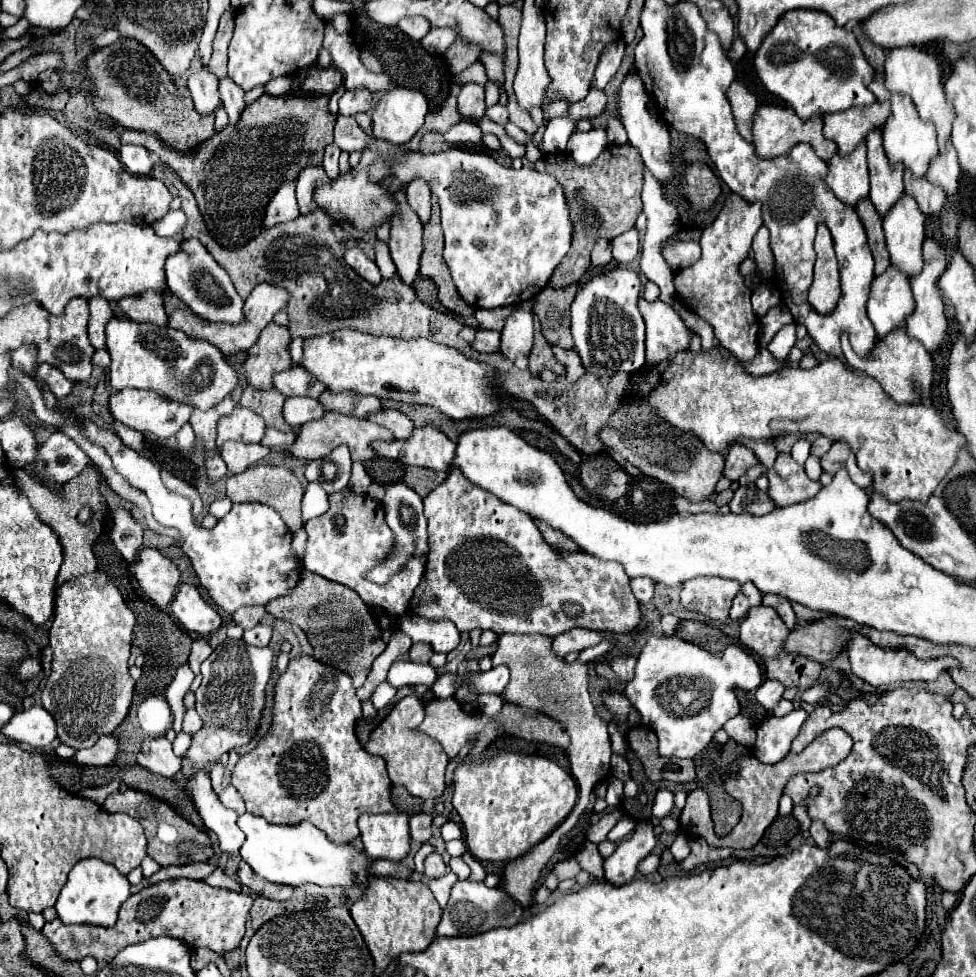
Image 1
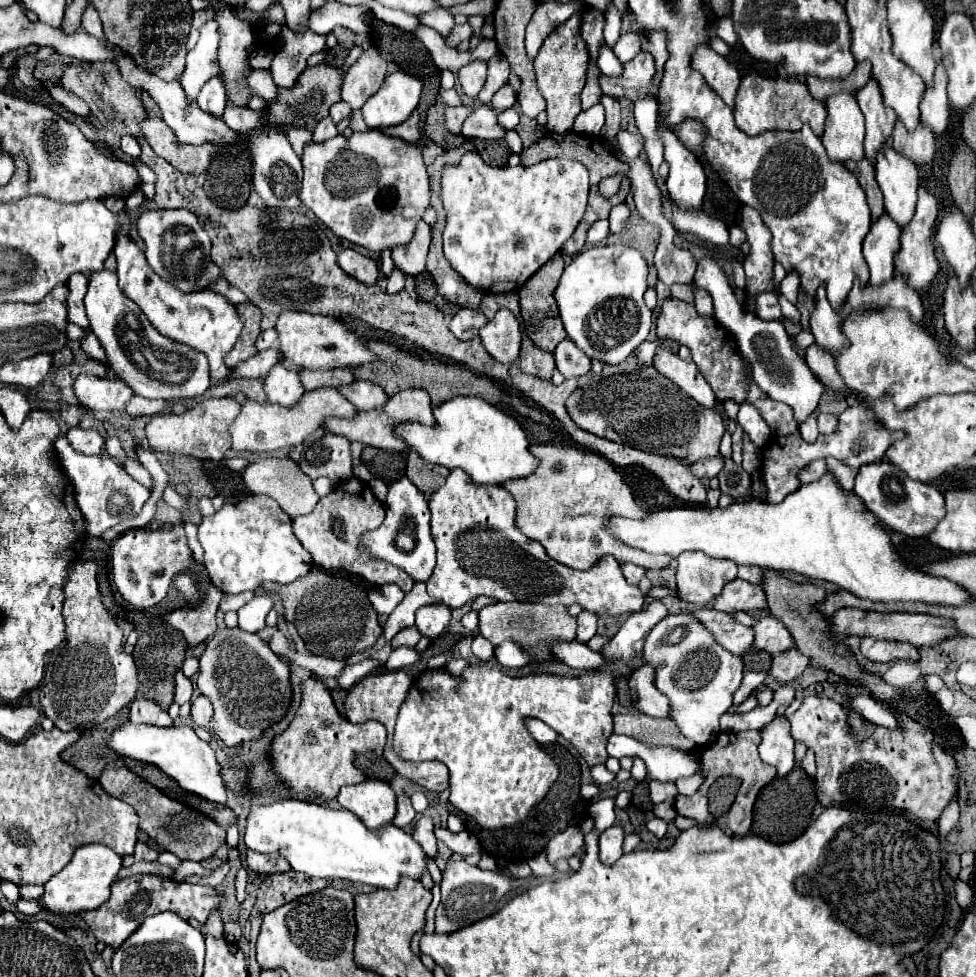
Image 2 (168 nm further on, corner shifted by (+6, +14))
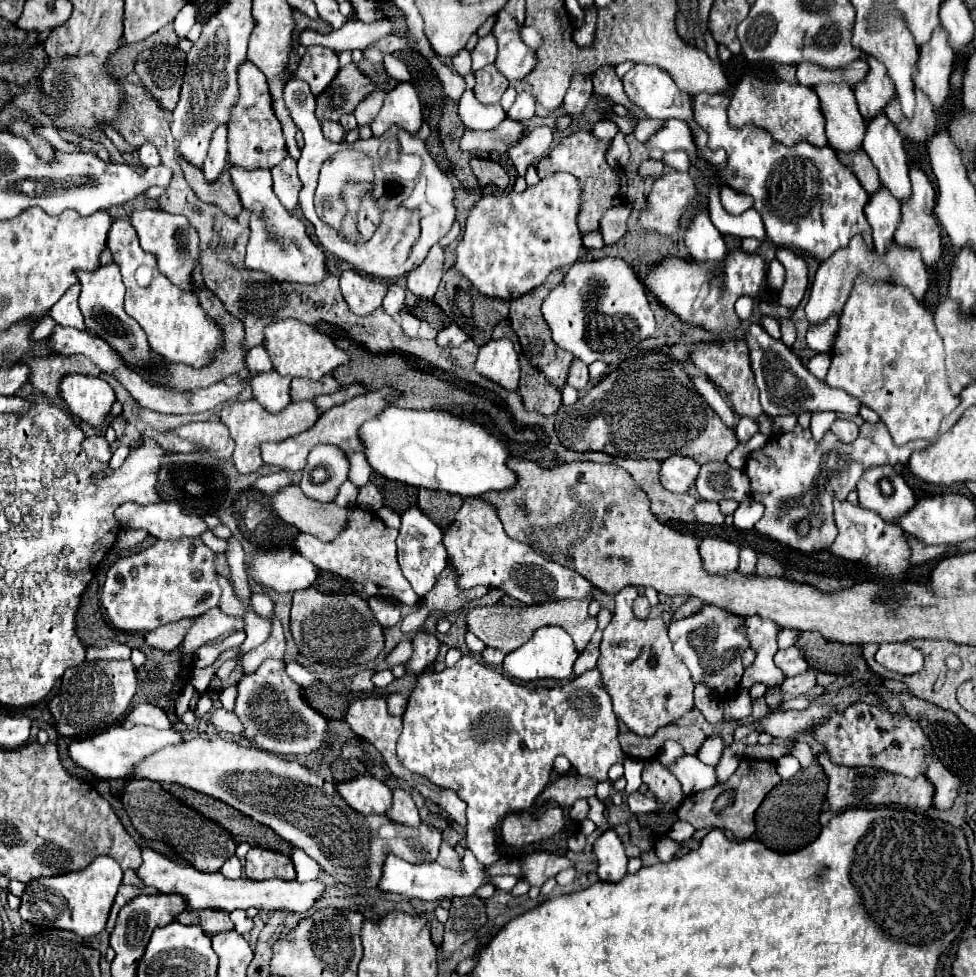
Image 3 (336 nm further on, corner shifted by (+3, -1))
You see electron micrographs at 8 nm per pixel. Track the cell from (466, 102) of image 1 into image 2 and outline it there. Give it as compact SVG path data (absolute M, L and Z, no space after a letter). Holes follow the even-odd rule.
M472 61L458 71L460 85L468 97L476 97L486 83L486 61Z

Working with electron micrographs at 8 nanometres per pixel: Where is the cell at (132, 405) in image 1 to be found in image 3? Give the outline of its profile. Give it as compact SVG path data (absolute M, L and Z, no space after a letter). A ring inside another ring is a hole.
M83 374L65 376L59 390L71 414L89 424L95 432L105 428L115 402L115 392L103 378Z

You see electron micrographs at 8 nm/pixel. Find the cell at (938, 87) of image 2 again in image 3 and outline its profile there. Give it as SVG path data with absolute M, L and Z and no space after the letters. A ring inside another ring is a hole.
M937 28L919 54L919 72L915 78L915 88L929 98L935 110L939 110L947 100L953 62L955 54L947 44L947 34L943 28Z

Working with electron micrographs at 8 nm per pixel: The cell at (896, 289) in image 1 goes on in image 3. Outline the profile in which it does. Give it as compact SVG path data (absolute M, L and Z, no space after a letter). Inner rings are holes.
M881 186L879 192L873 194L873 198L869 198L865 206L865 216L873 230L875 252L883 256L885 250L889 250L893 236L897 232L897 222L901 218L901 204Z

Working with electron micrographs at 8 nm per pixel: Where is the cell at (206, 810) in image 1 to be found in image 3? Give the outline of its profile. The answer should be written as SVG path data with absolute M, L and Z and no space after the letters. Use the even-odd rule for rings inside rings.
M111 726L105 732L85 738L85 740L73 740L69 746L69 756L83 766L85 770L93 772L95 776L107 780L107 778L129 778L133 776L139 760L145 760L145 756L151 756L153 752L161 750L163 746L169 744L179 744L185 740L179 732L175 730L159 730L159 728L149 728L149 726L133 726L133 728L123 728L123 726Z

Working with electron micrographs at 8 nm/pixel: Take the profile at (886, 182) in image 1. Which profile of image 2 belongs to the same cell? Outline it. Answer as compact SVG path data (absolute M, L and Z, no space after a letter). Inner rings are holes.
M870 77L870 81L862 89L858 89L856 101L866 117L864 151L866 151L866 157L870 157L870 161L874 163L876 153L892 135L896 115L890 107L884 107L882 89L874 77Z

